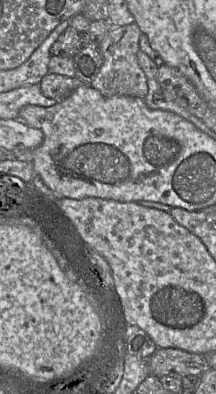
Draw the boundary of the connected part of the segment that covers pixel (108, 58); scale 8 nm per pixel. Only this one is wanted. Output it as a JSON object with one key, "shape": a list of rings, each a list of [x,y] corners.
{"shape":[[[134,22],[126,26],[112,27],[100,43],[103,54],[103,64],[90,85],[102,95],[106,97],[130,96],[141,99],[144,99],[147,95],[148,78],[137,60],[141,35],[142,32],[140,28]]]}

